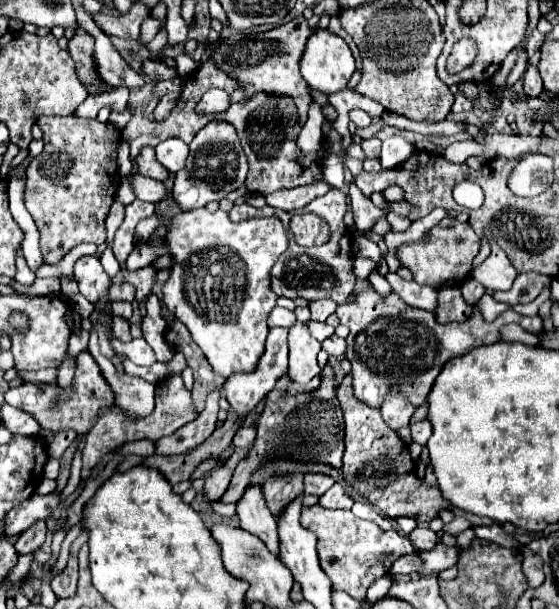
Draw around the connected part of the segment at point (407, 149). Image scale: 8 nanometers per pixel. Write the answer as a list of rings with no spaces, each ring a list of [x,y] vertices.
[[[391,135],[383,143],[379,161],[381,161],[383,167],[393,169],[393,167],[399,167],[413,153],[415,153],[415,145],[407,137],[403,137],[403,135]]]

